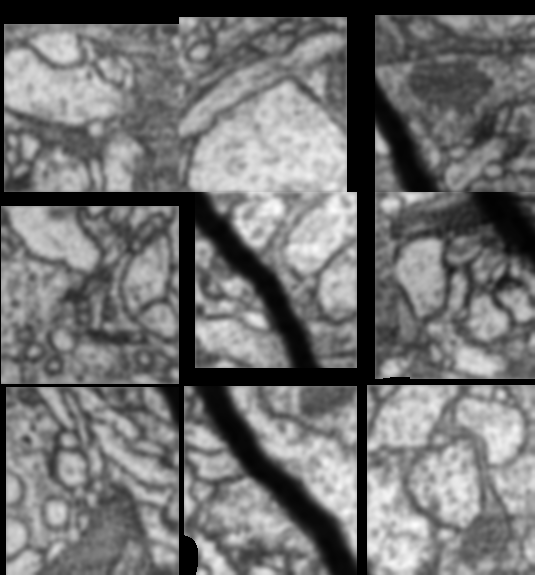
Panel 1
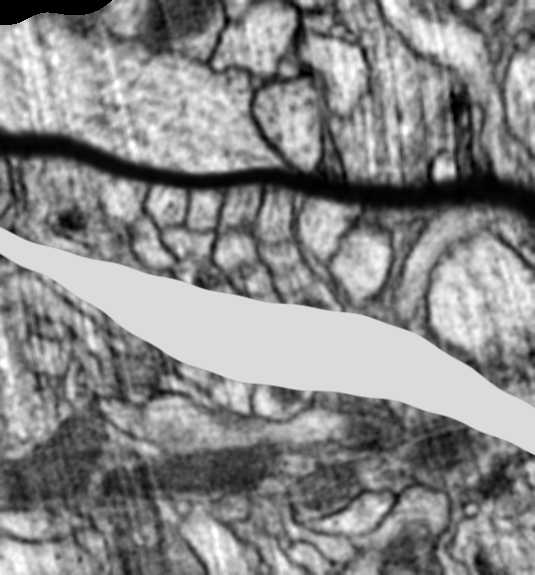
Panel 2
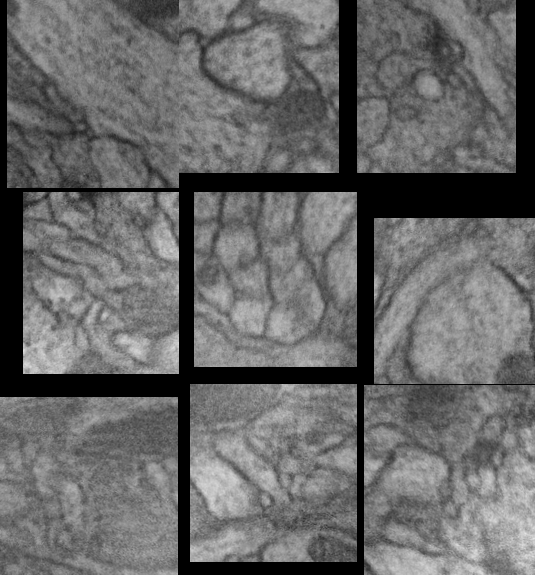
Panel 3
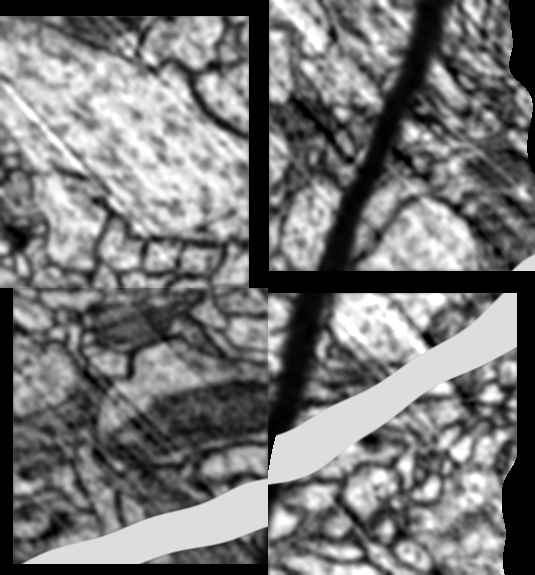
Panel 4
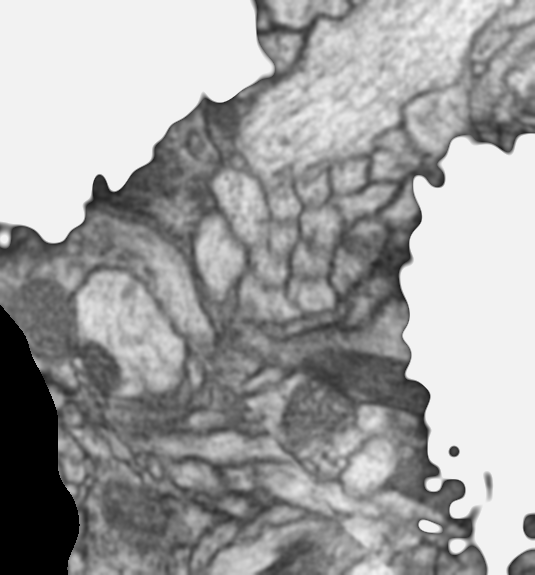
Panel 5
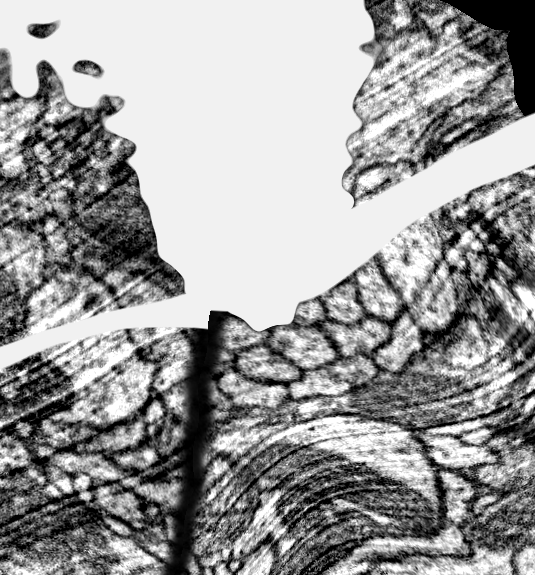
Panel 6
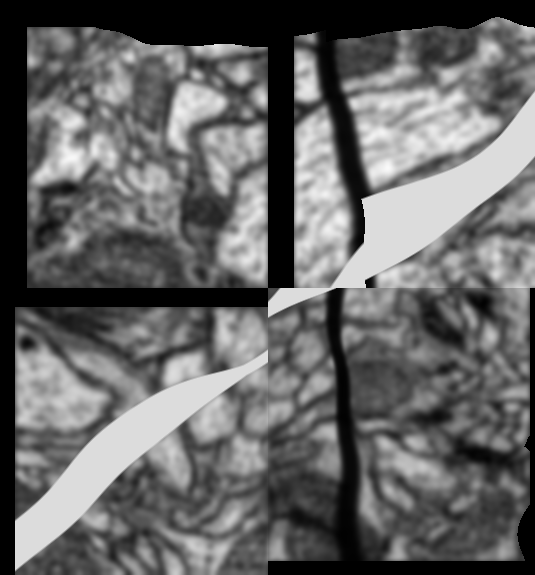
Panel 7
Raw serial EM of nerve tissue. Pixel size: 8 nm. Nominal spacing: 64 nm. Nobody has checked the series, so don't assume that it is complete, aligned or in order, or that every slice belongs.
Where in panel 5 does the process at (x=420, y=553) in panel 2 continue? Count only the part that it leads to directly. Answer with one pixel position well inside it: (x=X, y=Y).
(x=193, y=473)

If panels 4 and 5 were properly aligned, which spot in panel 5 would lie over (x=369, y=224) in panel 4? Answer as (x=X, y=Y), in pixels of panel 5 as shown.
(x=136, y=240)

